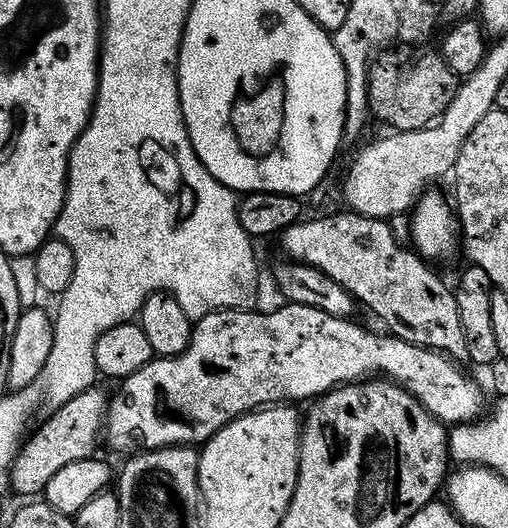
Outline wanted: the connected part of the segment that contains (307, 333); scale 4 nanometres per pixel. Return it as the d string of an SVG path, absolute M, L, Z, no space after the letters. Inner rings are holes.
M286 302L285 307L281 307L278 311L253 311L254 309L226 309L224 311L212 311L211 313L207 313L203 316L202 319L196 320L193 323L193 332L191 333L191 337L189 338L189 344L187 345L187 349L183 349L183 353L179 353L178 355L171 355L168 357L155 357L152 361L150 361L147 365L143 365L143 369L139 369L135 373L131 373L127 376L127 378L120 380L119 386L121 387L117 391L117 396L110 398L108 400L106 409L105 409L105 422L103 424L103 443L110 447L113 451L125 451L124 453L136 453L139 451L154 451L155 449L159 449L160 447L187 447L190 445L203 445L206 441L210 439L214 435L216 431L219 429L223 429L223 425L227 425L232 421L232 419L237 418L238 415L245 415L248 411L255 411L262 407L268 407L270 405L285 405L290 401L297 401L293 399L309 399L312 400L314 397L320 397L325 394L326 391L331 391L335 387L340 387L347 383L356 383L358 381L364 380L366 377L384 377L394 383L399 387L405 388L405 390L409 391L417 398L422 405L433 414L433 416L437 419L440 419L442 423L446 425L456 425L458 423L468 423L480 416L483 411L483 407L481 408L481 398L483 398L483 392L480 387L477 385L476 378L464 375L463 372L460 371L458 364L454 362L454 360L450 359L447 355L442 355L440 351L435 351L431 347L420 347L418 343L408 343L407 341L403 341L402 339L397 338L396 335L391 335L388 333L382 333L382 335L376 335L373 331L364 331L363 328L360 327L357 323L352 323L354 320L349 317L342 317L339 315L332 315L331 313L327 313L323 309L315 309L311 305L299 305L298 303L290 303Z

